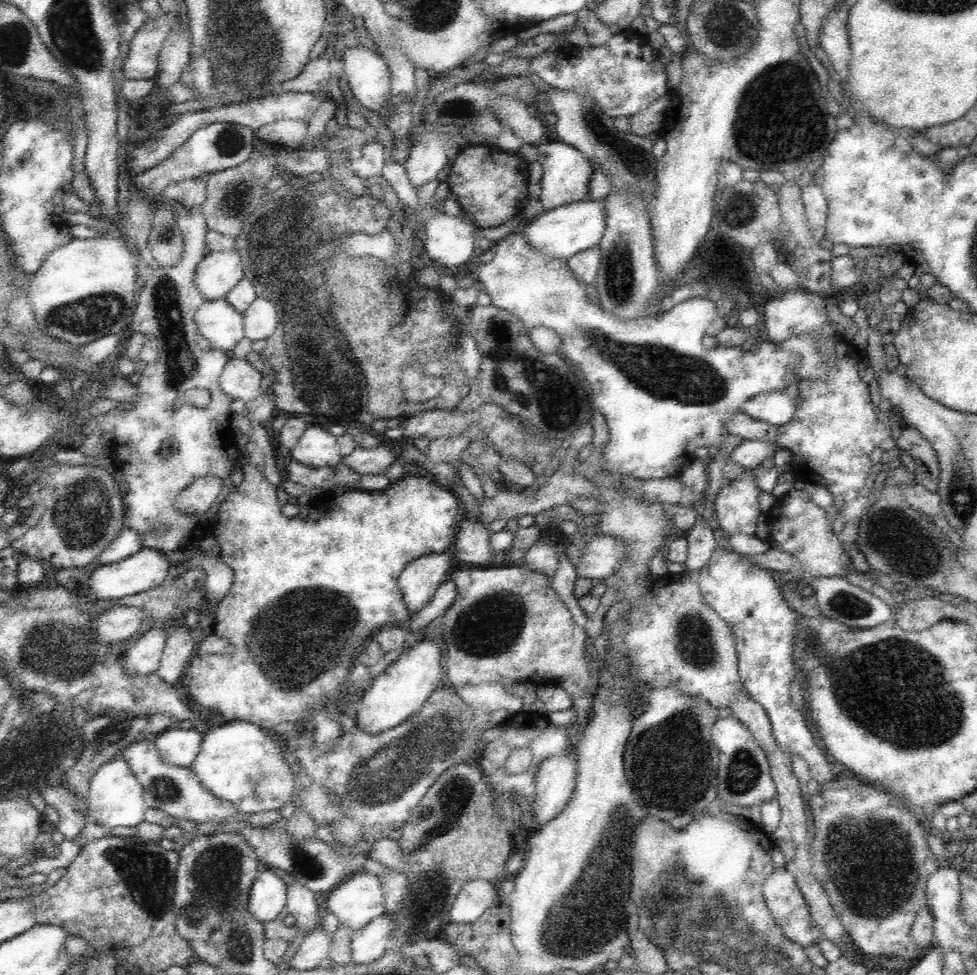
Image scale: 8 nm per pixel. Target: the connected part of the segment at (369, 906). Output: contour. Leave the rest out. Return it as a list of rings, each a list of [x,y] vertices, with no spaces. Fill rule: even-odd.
[[[364,870],[340,882],[326,903],[328,910],[340,919],[340,924],[354,931],[387,914],[380,879]]]

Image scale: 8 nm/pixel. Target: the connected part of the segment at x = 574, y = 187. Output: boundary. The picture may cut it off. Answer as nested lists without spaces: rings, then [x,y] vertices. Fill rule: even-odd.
[[[550,142],[544,152],[538,154],[538,163],[544,171],[541,177],[541,195],[539,200],[544,210],[561,207],[565,204],[584,200],[589,195],[589,184],[592,176],[592,164],[580,150],[565,142]]]

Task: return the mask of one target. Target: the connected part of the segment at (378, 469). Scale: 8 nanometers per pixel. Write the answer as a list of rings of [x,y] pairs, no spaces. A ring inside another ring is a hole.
[[[384,445],[373,449],[356,446],[354,451],[341,458],[341,462],[358,474],[384,474],[388,466],[397,459],[395,451]]]

